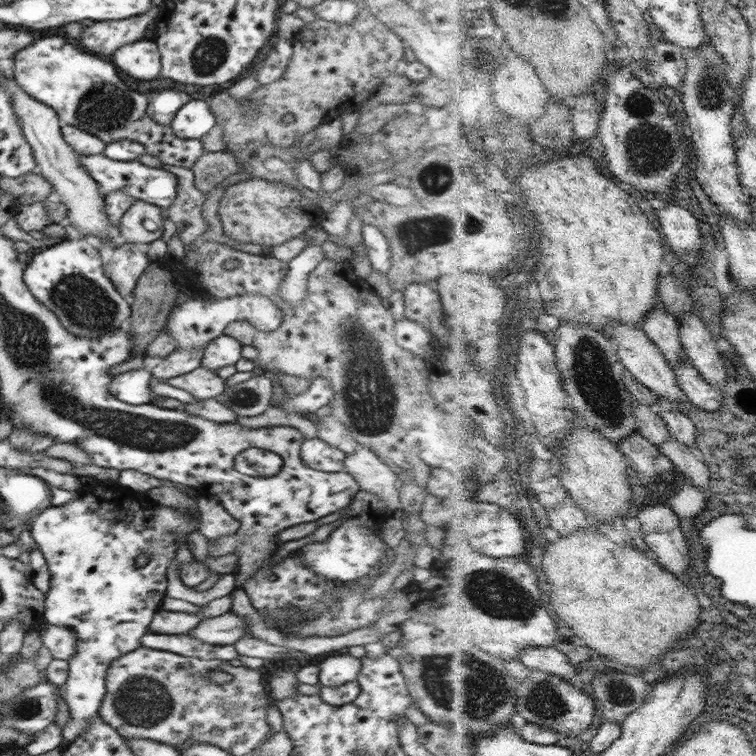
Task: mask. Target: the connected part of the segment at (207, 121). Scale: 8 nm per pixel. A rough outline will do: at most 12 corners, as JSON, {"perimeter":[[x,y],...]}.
{"perimeter":[[190,99],[170,125],[175,136],[198,140],[216,125],[207,100]]}

